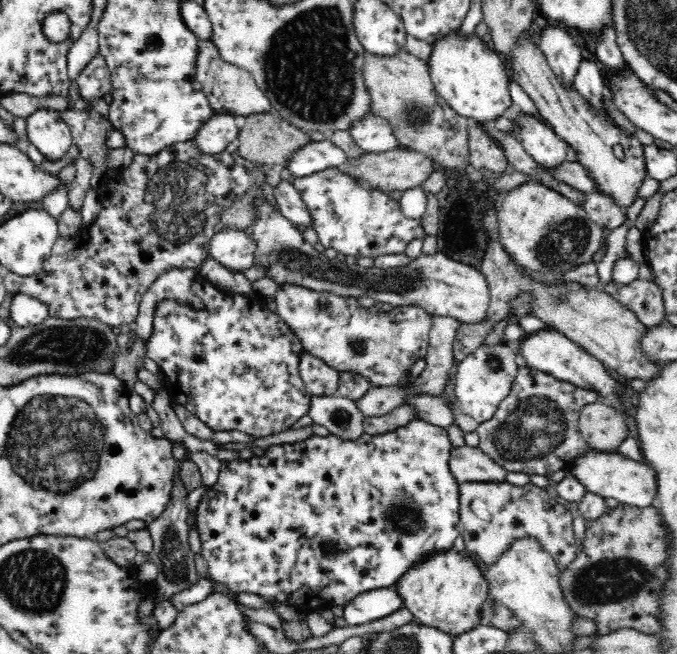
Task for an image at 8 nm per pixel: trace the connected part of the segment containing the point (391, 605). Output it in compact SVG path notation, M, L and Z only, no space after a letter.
M384 587L355 596L343 606L348 625L361 625L388 616L404 606L402 597L393 587Z

